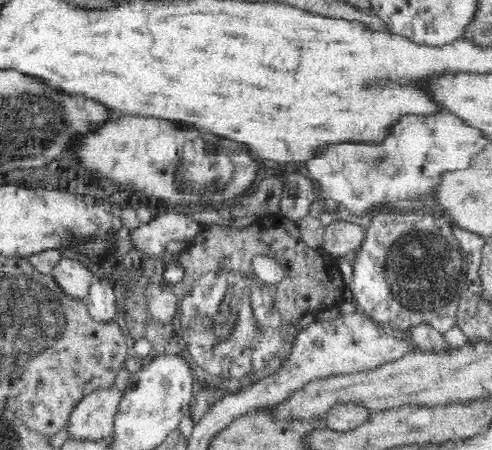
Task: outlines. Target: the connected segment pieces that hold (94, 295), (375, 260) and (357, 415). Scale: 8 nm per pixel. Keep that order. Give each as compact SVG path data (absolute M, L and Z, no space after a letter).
M95 278L84 300L88 306L88 312L97 322L110 322L112 318L119 317L114 288L108 280Z
M384 209L381 213L375 213L370 219L370 224L366 228L364 238L359 246L354 251L354 260L352 260L352 284L348 288L348 298L355 303L361 312L365 312L378 324L385 326L387 329L397 329L408 331L409 326L420 324L422 322L430 323L436 330L446 332L450 328L456 327L456 313L457 303L460 302L461 295L465 290L466 270L466 256L461 253L461 248L457 238L453 234L453 230L449 226L449 222L444 222L444 217L440 218L440 213L436 214L436 218L428 213L408 212L404 214L404 210L388 210Z
M350 401L332 406L324 417L328 428L344 432L360 426L369 417L369 413L370 410L362 403Z

